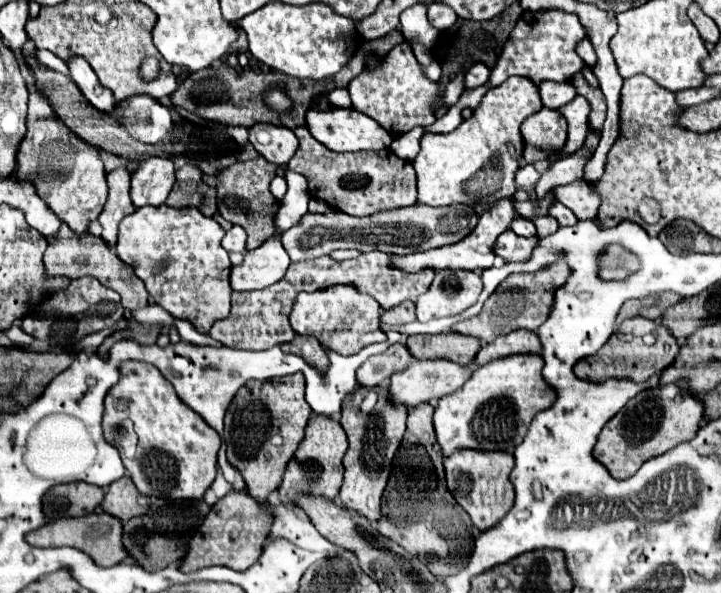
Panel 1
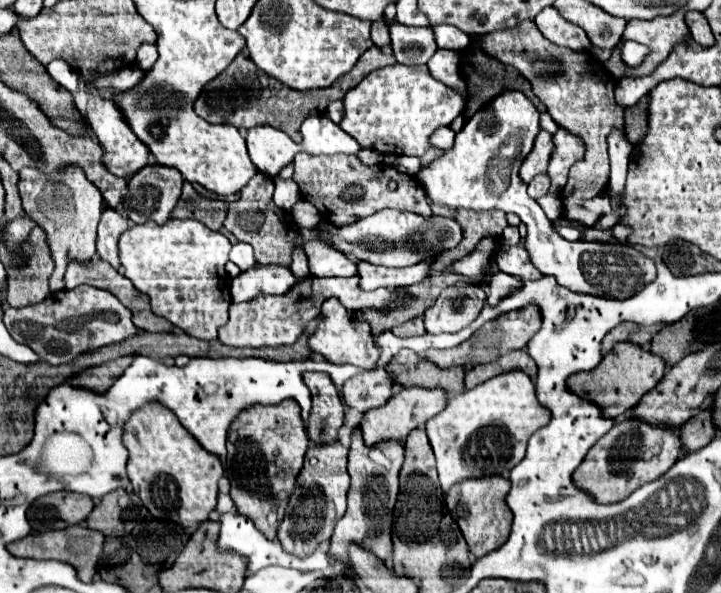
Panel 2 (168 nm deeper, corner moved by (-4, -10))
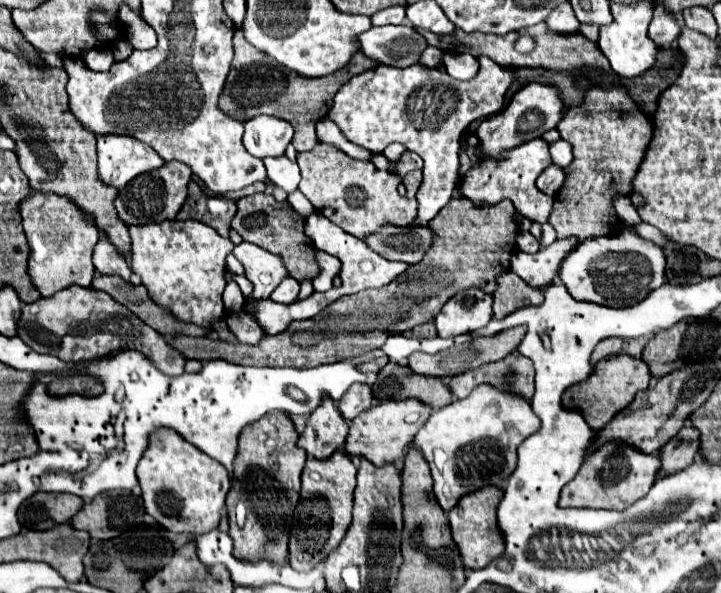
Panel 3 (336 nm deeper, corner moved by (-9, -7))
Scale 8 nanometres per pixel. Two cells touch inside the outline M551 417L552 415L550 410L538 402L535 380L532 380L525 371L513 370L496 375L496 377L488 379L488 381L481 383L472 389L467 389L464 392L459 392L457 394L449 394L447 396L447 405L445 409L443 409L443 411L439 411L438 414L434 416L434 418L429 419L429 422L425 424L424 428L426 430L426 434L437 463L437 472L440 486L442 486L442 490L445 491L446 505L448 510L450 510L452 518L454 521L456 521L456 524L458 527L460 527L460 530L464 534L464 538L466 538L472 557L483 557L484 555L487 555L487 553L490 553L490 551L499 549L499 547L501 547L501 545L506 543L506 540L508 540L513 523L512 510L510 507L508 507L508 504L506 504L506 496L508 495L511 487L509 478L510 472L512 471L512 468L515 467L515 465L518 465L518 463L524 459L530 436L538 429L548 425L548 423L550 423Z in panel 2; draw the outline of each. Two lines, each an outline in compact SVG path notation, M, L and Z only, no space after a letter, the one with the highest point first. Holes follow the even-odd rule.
M513 370L496 375L472 389L447 396L447 405L424 426L433 450L438 478L442 490L447 492L455 483L469 478L502 475L509 478L510 472L525 457L530 436L548 425L552 417L550 410L540 404L536 395L535 380L527 372Z
M490 475L462 480L445 492L448 510L464 534L472 557L483 557L490 551L499 549L508 540L513 523L512 510L506 504L510 487L510 478Z

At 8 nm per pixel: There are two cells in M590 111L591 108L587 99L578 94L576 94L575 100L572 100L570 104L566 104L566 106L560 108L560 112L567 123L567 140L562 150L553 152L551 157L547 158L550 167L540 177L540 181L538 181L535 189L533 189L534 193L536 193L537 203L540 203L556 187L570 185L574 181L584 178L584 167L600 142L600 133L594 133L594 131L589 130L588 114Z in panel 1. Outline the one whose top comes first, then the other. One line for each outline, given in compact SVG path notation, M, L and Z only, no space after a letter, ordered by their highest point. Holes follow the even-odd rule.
M578 94L570 104L560 108L560 112L567 123L567 140L562 150L553 152L551 157L547 158L549 166L553 165L558 159L568 157L582 149L589 132L588 114L590 111L591 108L587 99Z
M589 130L586 138L582 149L568 157L558 159L540 177L540 181L533 189L534 193L536 193L537 203L540 203L556 187L570 185L574 181L584 178L584 167L600 142L600 133L594 133L594 131Z

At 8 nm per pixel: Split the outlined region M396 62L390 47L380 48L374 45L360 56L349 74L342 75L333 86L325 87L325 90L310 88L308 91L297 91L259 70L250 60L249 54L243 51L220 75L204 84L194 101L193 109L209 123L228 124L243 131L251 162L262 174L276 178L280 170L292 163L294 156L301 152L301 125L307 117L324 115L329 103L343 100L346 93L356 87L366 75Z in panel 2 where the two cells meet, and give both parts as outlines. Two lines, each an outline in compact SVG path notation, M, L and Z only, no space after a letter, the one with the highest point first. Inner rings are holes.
M374 45L367 49L349 74L342 75L333 86L325 87L325 90L297 91L279 83L271 78L265 71L259 70L250 60L246 51L239 53L234 61L217 75L214 79L204 84L203 89L194 101L194 111L204 120L213 124L228 124L238 130L245 131L252 127L266 125L283 131L301 144L301 125L311 115L325 114L329 103L343 100L346 93L356 87L366 75L376 69L396 64L397 59L390 47L380 48Z
M260 125L243 133L251 162L259 172L271 178L276 178L280 170L301 152L301 144L274 127Z

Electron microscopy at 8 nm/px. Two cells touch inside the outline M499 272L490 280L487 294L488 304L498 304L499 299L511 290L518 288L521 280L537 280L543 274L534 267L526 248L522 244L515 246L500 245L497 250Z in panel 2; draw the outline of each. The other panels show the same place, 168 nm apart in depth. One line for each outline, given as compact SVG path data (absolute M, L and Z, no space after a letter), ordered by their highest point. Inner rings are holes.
M522 244L512 247L500 245L497 250L497 265L503 273L519 277L520 280L537 280L543 277L538 268L534 267Z
M499 270L490 280L489 290L486 292L488 304L498 304L499 299L502 299L511 290L518 288L519 284L521 284L519 277L507 275Z

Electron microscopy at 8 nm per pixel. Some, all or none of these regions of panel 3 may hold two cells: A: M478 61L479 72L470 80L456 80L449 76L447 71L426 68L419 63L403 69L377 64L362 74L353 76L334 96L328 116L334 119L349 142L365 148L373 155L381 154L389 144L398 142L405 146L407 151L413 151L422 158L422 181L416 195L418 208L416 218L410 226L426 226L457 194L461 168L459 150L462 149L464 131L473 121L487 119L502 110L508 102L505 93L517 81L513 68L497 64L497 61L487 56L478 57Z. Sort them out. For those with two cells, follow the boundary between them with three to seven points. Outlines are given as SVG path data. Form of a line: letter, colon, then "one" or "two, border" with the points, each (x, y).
A: one

